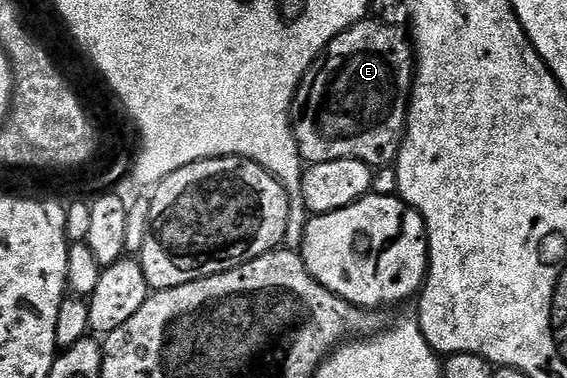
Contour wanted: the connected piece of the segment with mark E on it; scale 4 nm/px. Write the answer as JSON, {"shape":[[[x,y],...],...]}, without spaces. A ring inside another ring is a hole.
{"shape":[[[364,20],[358,22],[357,24],[353,24],[349,29],[345,32],[341,32],[338,36],[333,39],[330,44],[325,47],[325,49],[319,51],[319,55],[317,56],[317,60],[308,70],[305,72],[305,76],[301,80],[301,84],[297,88],[297,92],[295,93],[294,100],[291,101],[291,135],[295,137],[295,144],[299,149],[299,157],[303,159],[304,163],[314,164],[316,162],[328,162],[329,160],[361,160],[366,166],[370,166],[372,168],[383,168],[388,164],[394,163],[395,157],[399,154],[399,144],[403,140],[403,135],[407,129],[407,104],[411,101],[411,88],[413,85],[413,75],[415,73],[415,56],[413,53],[413,43],[411,41],[411,35],[408,33],[406,29],[402,26],[390,26],[389,24],[385,24],[384,22],[377,22],[374,20]]]}

